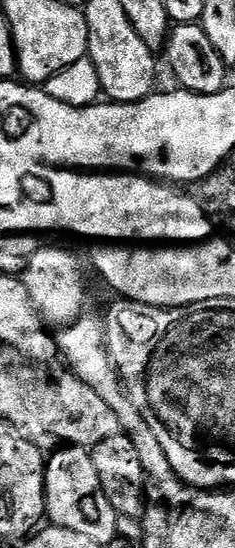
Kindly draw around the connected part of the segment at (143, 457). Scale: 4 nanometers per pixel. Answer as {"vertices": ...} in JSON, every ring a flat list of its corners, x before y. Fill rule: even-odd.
{"vertices":[[49,248,38,250,36,256,32,256,32,264,28,264,26,273,21,275,20,281,26,285,28,296,32,300,34,307,38,309,38,313,51,327,66,326,62,331,57,331,56,334,61,357,63,359,66,357,71,366,69,366,69,369,74,377,79,378,84,384,88,384,88,388,92,388,96,392,96,396,100,396,100,400,104,400,104,404,108,404,108,408,112,408,112,412,116,412,116,420,121,431,129,434,132,444,136,444,136,452,140,455,140,464,144,468,147,479,152,483,153,489,154,486,158,489,159,496,163,498,159,499,170,508,175,508,174,506,178,506,177,508,189,507,196,497,195,487,189,486,187,482,176,476,172,464,168,464,168,456,164,456,164,448,160,448,160,440,156,440,156,436,152,433,152,428,148,428,144,416,140,416,136,404,132,404,132,400,127,396,125,388,122,387,122,378,118,375,118,370,110,359,110,353,106,350,106,332,103,319,101,317,82,318,75,326,70,326,86,310,86,282,78,275,78,266,74,263,73,256,66,250,49,250]]}

